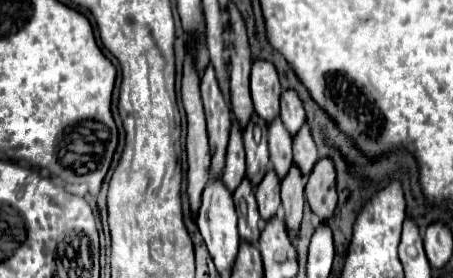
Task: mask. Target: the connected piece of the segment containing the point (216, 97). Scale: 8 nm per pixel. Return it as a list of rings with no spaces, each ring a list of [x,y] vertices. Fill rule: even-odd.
[[[209,66],[201,78],[201,100],[205,108],[209,148],[211,148],[211,178],[217,180],[223,174],[225,166],[225,150],[231,130],[231,112],[229,104],[225,102],[219,90],[213,66]]]

